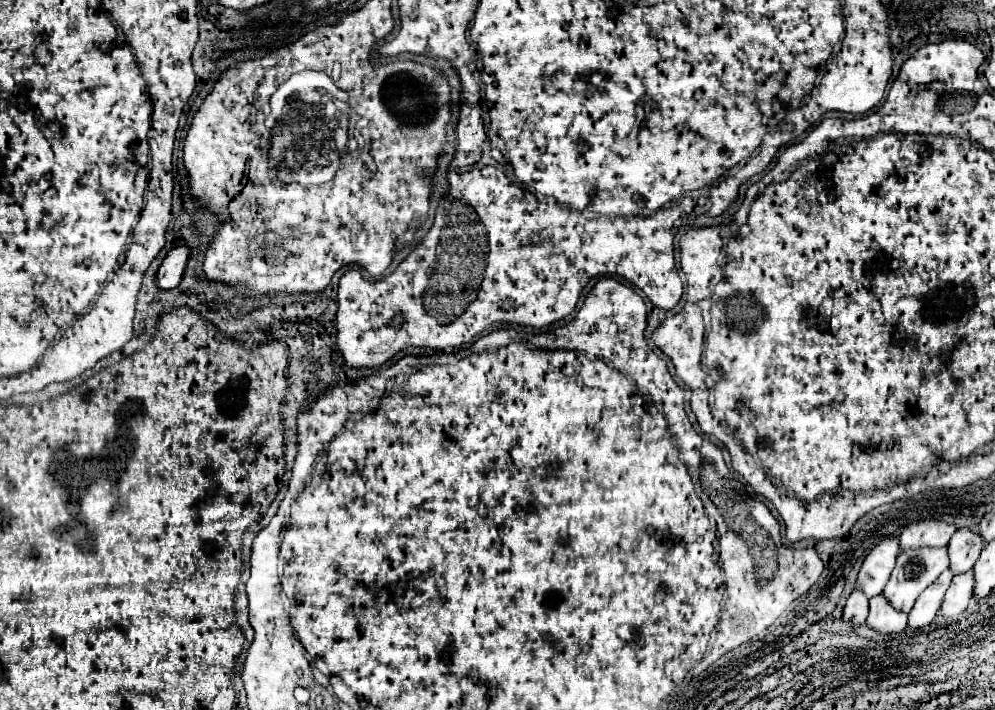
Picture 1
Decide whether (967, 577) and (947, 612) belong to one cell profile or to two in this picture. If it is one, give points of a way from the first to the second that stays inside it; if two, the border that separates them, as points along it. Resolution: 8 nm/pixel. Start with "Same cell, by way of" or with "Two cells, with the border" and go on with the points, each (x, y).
Same cell, by way of (959, 595)

